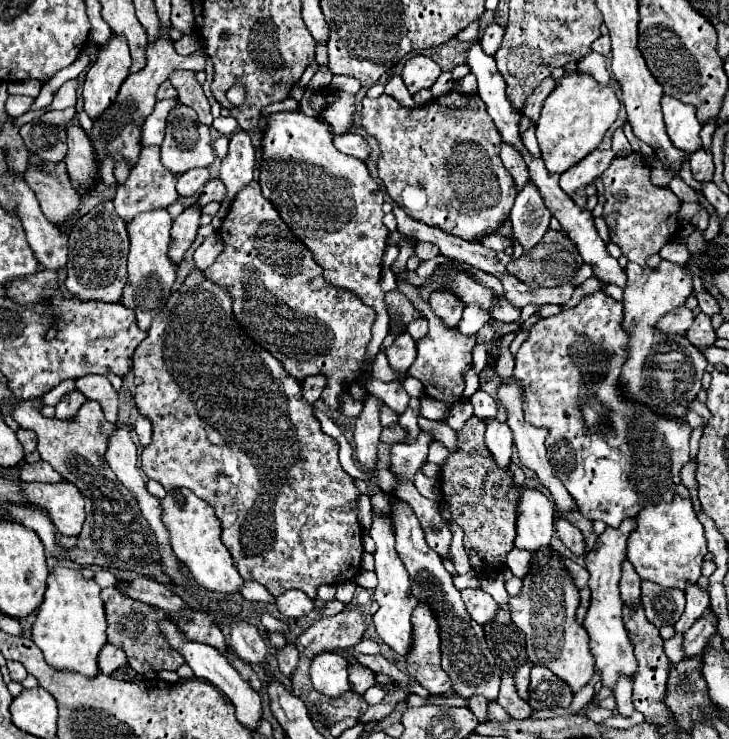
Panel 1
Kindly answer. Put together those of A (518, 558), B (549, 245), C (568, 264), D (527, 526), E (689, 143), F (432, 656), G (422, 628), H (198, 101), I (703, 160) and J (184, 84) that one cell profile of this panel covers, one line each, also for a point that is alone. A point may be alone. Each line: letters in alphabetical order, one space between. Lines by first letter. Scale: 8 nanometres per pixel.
A
B C
D
E
F G
H J
I

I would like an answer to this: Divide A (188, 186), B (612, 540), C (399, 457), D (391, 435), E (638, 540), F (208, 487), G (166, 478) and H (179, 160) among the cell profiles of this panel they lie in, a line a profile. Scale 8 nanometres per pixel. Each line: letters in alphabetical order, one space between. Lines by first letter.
A
B
C
D
E
F G
H

